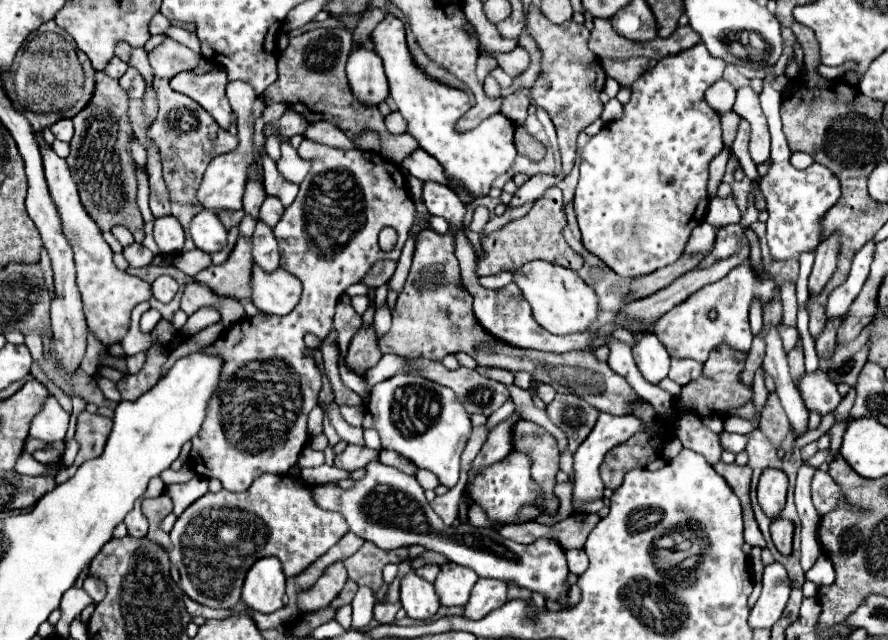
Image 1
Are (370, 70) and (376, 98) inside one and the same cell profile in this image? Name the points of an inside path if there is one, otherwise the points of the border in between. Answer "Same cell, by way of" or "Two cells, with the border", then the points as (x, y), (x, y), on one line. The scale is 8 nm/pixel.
Same cell, by way of (377, 84)

